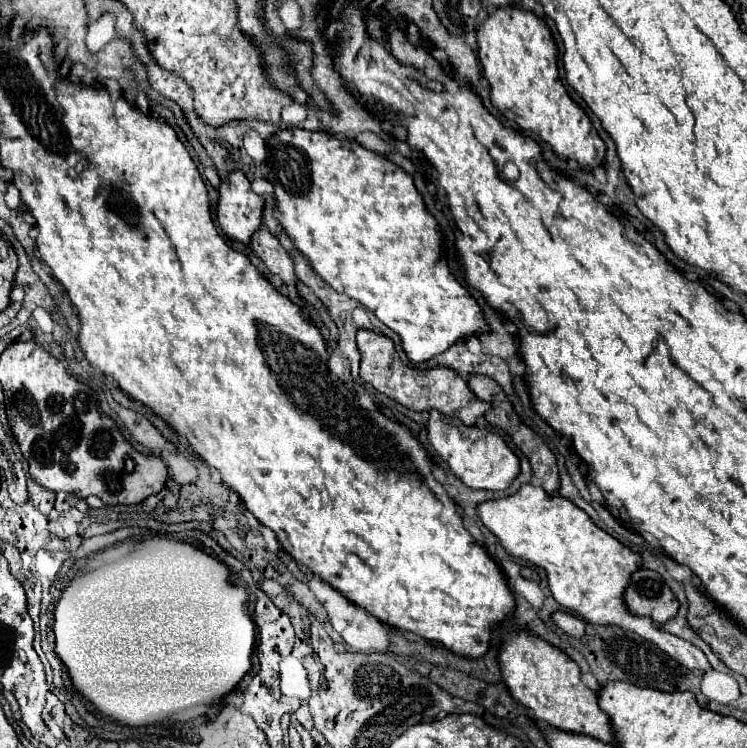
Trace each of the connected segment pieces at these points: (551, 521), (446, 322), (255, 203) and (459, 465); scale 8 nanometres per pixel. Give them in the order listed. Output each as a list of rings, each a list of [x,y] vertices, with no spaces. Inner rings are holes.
[[[521,485],[515,495],[483,501],[477,505],[483,525],[501,539],[507,553],[543,567],[549,577],[549,589],[557,603],[579,613],[591,623],[619,625],[653,641],[671,659],[677,659],[689,671],[711,671],[707,657],[689,641],[661,631],[649,617],[631,615],[623,603],[623,591],[631,573],[639,567],[641,555],[621,545],[615,537],[601,531],[589,515],[561,495],[549,495],[539,485]]]
[[[283,129],[273,133],[267,139],[267,179],[269,183],[275,187],[275,201],[277,201],[277,221],[281,223],[281,227],[285,229],[285,233],[291,237],[293,245],[297,251],[301,251],[313,265],[313,269],[337,291],[337,293],[345,293],[349,297],[353,297],[355,301],[359,301],[361,305],[365,305],[367,309],[371,309],[377,319],[381,323],[385,323],[389,329],[393,329],[395,333],[399,333],[401,343],[405,353],[409,355],[409,359],[413,363],[421,363],[427,361],[439,353],[445,351],[445,347],[453,345],[455,341],[467,337],[467,335],[475,335],[479,331],[487,331],[487,325],[483,321],[481,309],[477,305],[477,301],[467,293],[467,289],[463,285],[457,283],[457,279],[449,273],[449,267],[445,263],[439,263],[441,259],[441,235],[437,231],[437,221],[433,219],[433,215],[429,215],[425,211],[423,199],[419,195],[419,191],[413,185],[413,177],[409,173],[405,173],[401,167],[397,167],[393,161],[385,159],[383,155],[359,145],[359,143],[347,143],[347,141],[339,141],[337,137],[333,137],[331,133],[325,131],[307,131],[307,129]]]
[[[229,171],[219,185],[217,221],[227,237],[249,245],[251,235],[261,225],[263,197],[251,189],[251,181],[243,171]]]
[[[429,411],[427,421],[427,439],[437,455],[449,465],[453,475],[471,489],[491,489],[503,491],[511,485],[511,481],[519,473],[519,459],[507,447],[501,435],[479,429],[479,427],[465,427],[461,421],[441,415],[439,411]]]

